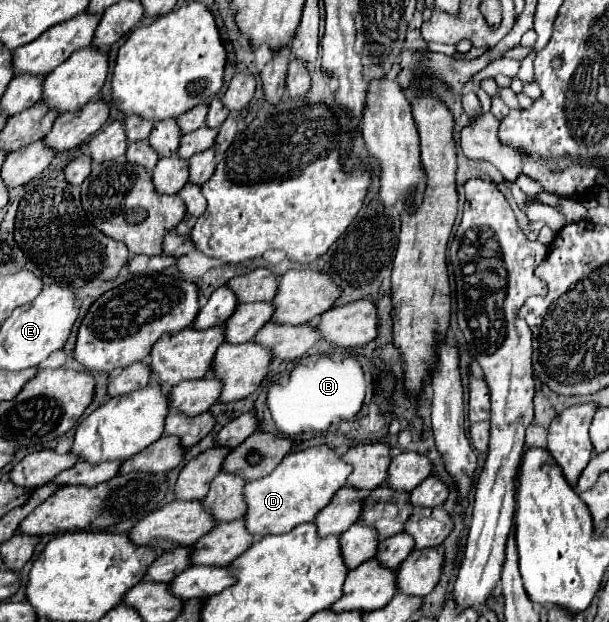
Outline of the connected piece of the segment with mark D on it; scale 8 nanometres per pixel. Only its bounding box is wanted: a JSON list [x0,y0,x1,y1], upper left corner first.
[244,445,352,539]

